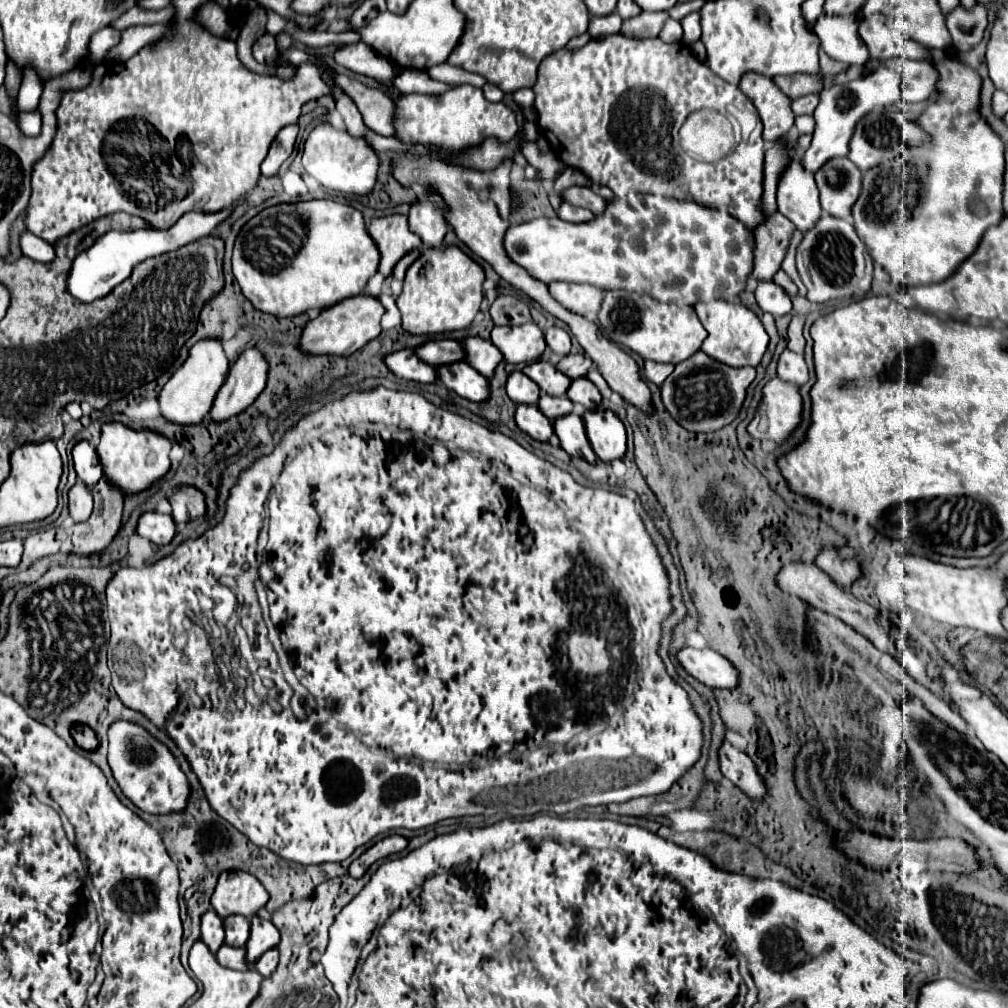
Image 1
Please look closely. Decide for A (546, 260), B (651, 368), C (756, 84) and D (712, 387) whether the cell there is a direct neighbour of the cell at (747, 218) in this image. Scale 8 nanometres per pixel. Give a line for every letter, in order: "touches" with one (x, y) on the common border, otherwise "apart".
A: touches (706, 206)
B: apart
C: touches (743, 93)
D: apart

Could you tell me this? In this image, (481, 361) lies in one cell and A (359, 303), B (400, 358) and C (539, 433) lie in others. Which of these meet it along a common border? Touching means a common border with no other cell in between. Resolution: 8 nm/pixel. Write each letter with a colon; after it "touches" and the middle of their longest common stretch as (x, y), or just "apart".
A: apart
B: apart
C: apart

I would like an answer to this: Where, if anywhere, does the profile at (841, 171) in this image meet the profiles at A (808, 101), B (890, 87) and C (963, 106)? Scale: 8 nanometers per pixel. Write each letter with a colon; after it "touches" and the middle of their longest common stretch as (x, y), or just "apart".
A: apart
B: touches (830, 160)
C: touches (859, 193)

